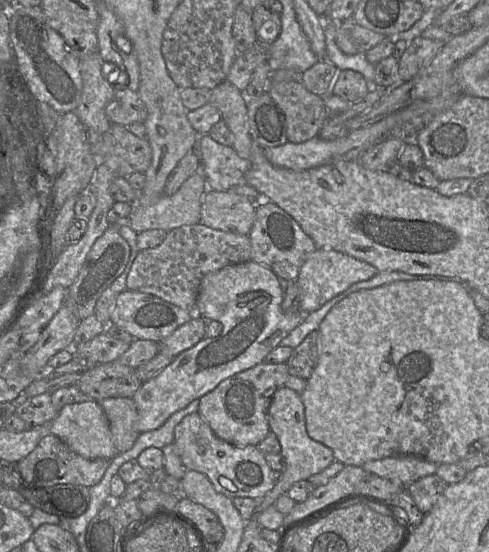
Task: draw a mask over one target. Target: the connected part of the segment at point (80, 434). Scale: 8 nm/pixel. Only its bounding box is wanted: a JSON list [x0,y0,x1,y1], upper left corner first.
[47,400,117,460]

